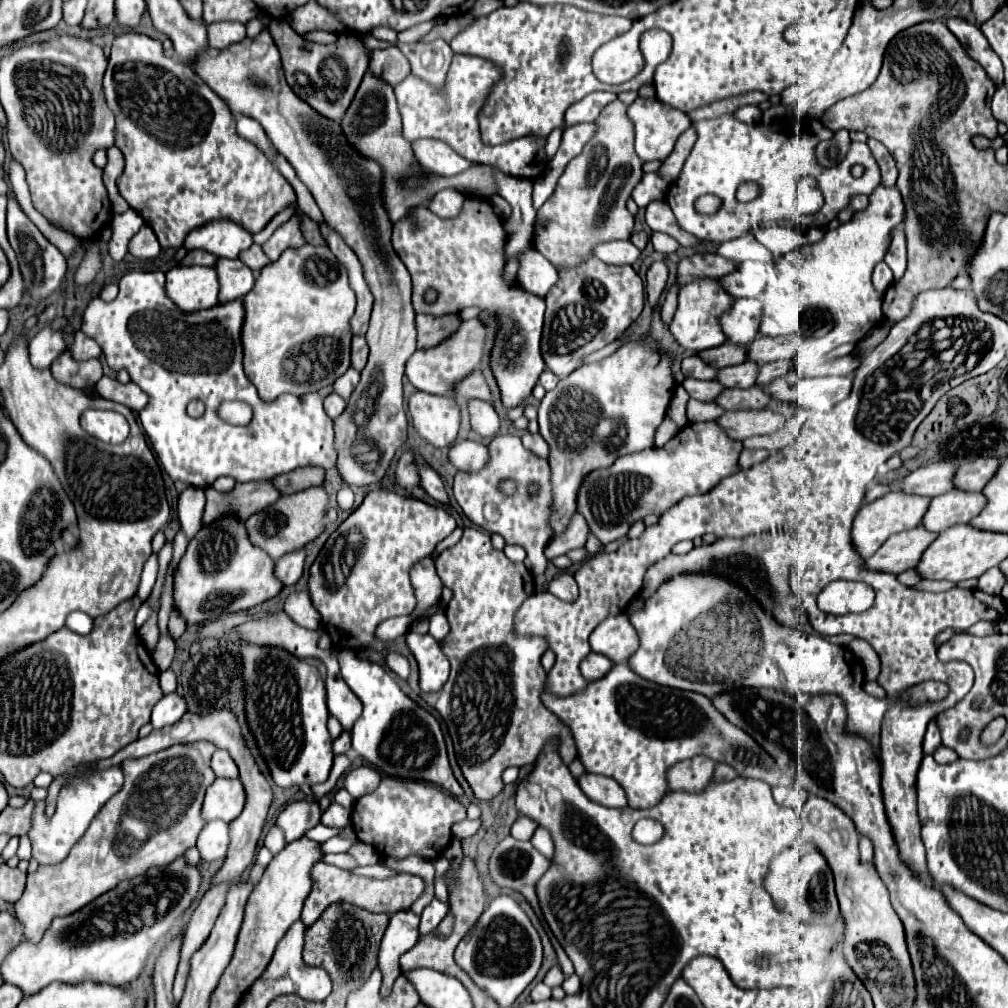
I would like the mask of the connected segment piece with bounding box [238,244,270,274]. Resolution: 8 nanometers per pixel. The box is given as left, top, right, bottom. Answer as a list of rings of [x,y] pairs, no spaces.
[[[252,244],[252,248],[240,252],[238,258],[240,258],[248,268],[252,268],[254,274],[258,274],[258,272],[270,262],[268,256],[262,252],[262,246],[258,246],[258,244]]]

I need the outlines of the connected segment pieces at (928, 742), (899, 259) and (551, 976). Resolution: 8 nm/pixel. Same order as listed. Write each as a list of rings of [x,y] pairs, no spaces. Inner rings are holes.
[[[932,720],[932,722],[928,724],[926,736],[924,736],[924,754],[932,754],[940,744],[942,744],[942,740],[940,740],[940,732],[938,732],[934,720]]]
[[[902,230],[892,232],[892,242],[886,252],[884,262],[894,272],[894,280],[900,280],[900,276],[906,272],[906,238]]]
[[[552,966],[552,968],[548,970],[546,978],[544,978],[544,984],[550,986],[550,988],[554,988],[554,986],[560,986],[562,980],[564,980],[564,974],[560,972],[560,968],[558,968],[558,966]]]

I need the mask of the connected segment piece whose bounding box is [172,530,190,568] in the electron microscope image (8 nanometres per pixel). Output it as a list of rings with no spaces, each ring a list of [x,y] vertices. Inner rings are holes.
[[[176,532],[176,536],[174,536],[174,556],[172,556],[172,566],[176,568],[178,566],[178,562],[180,562],[180,556],[184,556],[184,552],[186,552],[186,546],[188,546],[188,536],[184,536],[184,532]]]

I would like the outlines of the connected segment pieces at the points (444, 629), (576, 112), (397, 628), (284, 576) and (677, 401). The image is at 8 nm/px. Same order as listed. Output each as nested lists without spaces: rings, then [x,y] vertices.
[[[436,612],[432,618],[430,618],[430,634],[436,638],[436,640],[442,640],[446,634],[448,634],[448,620],[444,616],[444,612]]]
[[[592,92],[592,94],[588,94],[584,100],[572,104],[566,110],[566,124],[574,126],[580,122],[594,122],[598,118],[598,114],[602,112],[602,108],[616,98],[618,96],[614,92]]]
[[[400,616],[400,618],[392,618],[392,620],[384,620],[384,624],[380,624],[380,628],[376,628],[376,636],[380,640],[396,640],[398,636],[406,634],[406,630],[410,628],[410,618],[408,616]]]
[[[296,550],[276,560],[274,576],[282,582],[282,586],[292,586],[298,582],[302,568],[304,568],[304,550]]]
[[[678,386],[674,390],[674,396],[672,396],[670,404],[668,404],[666,418],[670,418],[678,428],[684,428],[688,424],[688,420],[686,420],[686,404],[688,404],[688,398],[690,396],[686,394],[686,390],[682,386]]]

